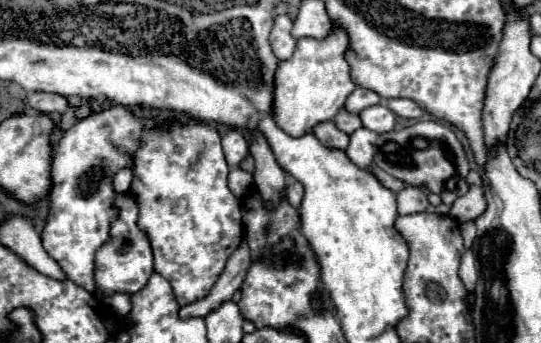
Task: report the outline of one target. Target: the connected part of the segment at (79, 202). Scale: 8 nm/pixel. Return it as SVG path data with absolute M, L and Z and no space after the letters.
M112 107L74 123L60 139L52 157L52 191L42 247L60 265L66 279L94 291L94 253L110 239L108 227L118 211L112 207L112 177L118 169L130 167L132 153L140 145L144 125L158 125L158 119L144 119L128 113L124 107Z

